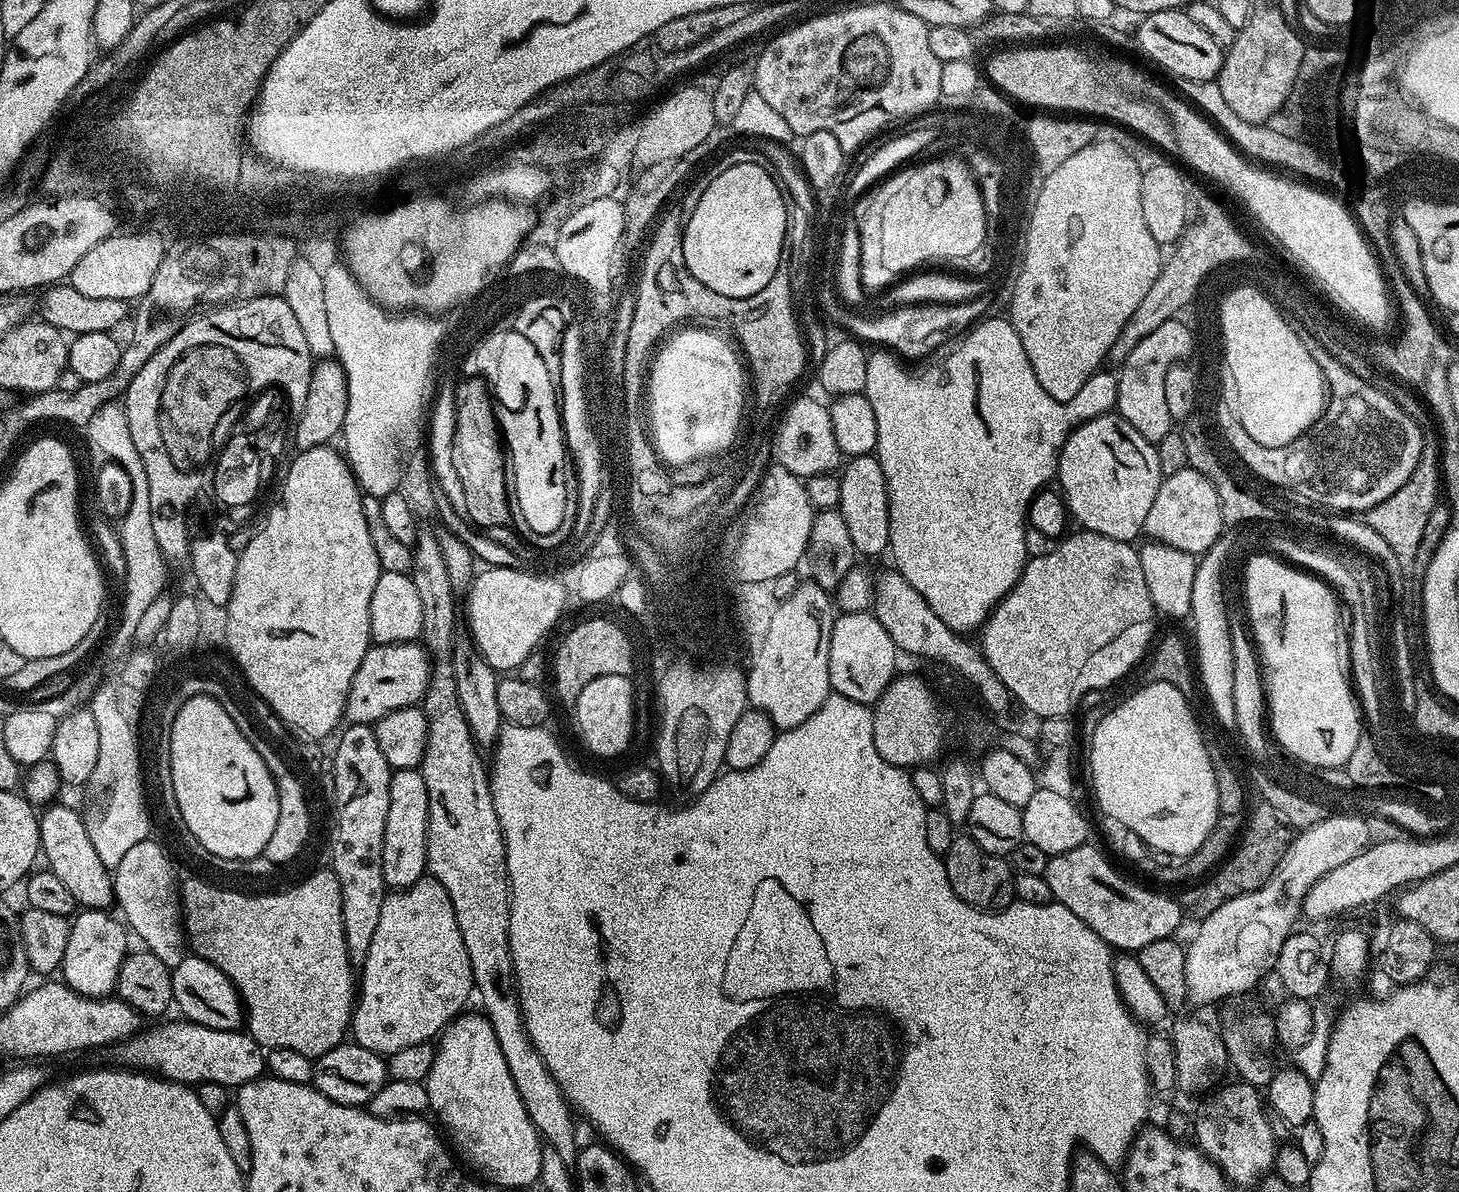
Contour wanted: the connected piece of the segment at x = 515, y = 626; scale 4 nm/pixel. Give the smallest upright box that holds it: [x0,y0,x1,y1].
[466,566,566,674]

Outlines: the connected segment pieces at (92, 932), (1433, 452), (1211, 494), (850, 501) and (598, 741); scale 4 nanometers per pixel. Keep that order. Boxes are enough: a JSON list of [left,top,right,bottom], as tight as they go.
[[59,908,130,998],[1362,430,1442,566],[1143,467,1222,554],[838,455,890,557],[574,674,636,756]]

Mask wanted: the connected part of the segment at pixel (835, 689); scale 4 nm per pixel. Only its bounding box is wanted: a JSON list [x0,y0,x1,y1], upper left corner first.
[830,611,897,705]

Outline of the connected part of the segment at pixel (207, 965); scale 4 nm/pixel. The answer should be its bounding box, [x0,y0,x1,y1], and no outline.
[172,954,245,1030]

